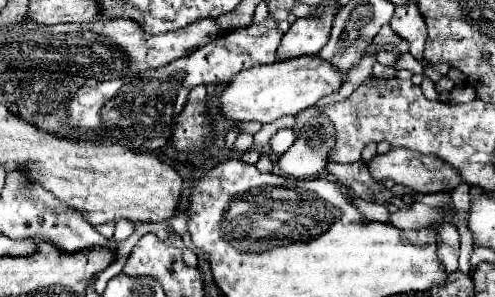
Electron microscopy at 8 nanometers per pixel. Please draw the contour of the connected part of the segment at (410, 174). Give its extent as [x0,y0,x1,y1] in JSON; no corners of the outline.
[367,148,461,194]

